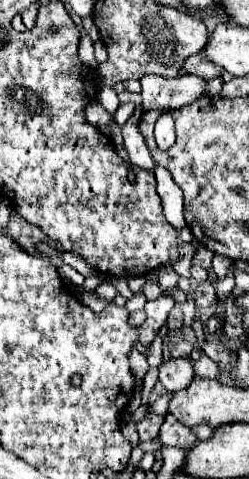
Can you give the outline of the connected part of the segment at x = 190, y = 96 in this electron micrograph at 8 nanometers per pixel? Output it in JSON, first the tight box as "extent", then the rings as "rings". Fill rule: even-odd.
{"extent":[141,74,207,112],"rings":[[[149,74],[141,78],[141,86],[143,86],[143,92],[141,92],[143,112],[169,110],[169,108],[175,110],[207,94],[207,80],[199,76],[161,78],[161,76]]]}

